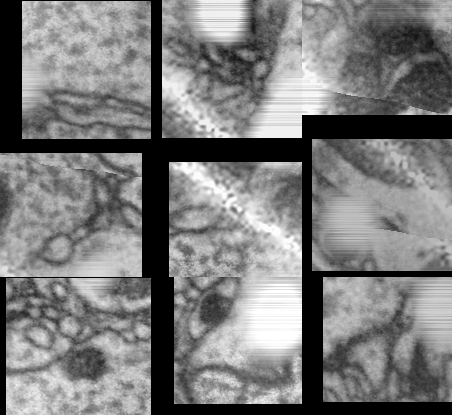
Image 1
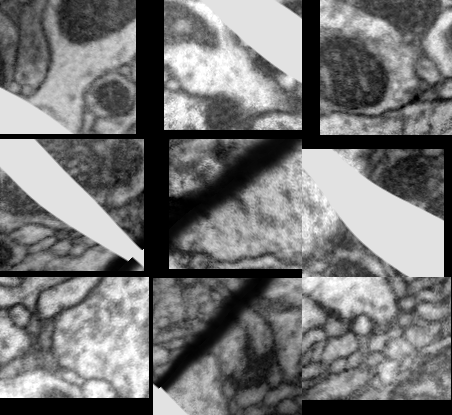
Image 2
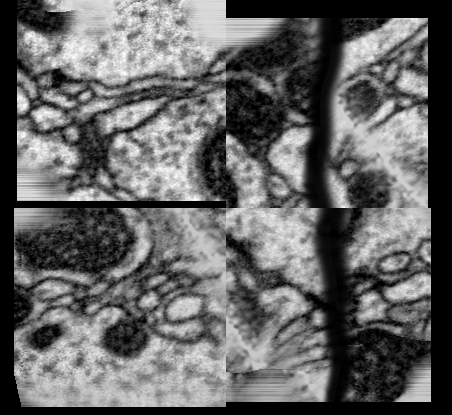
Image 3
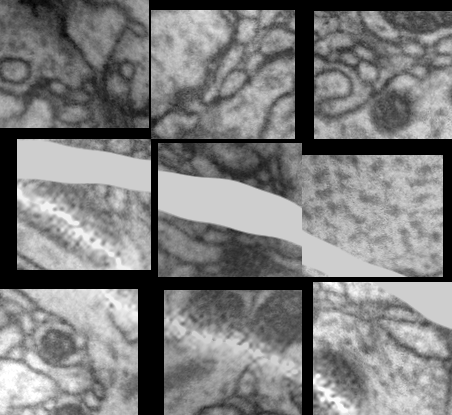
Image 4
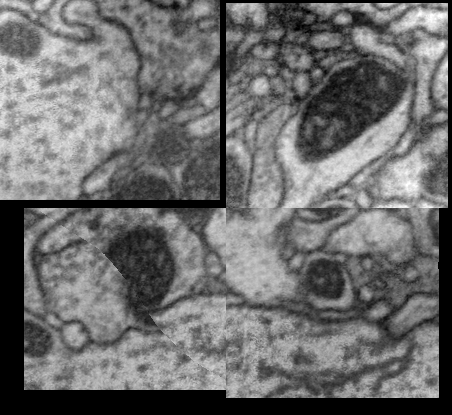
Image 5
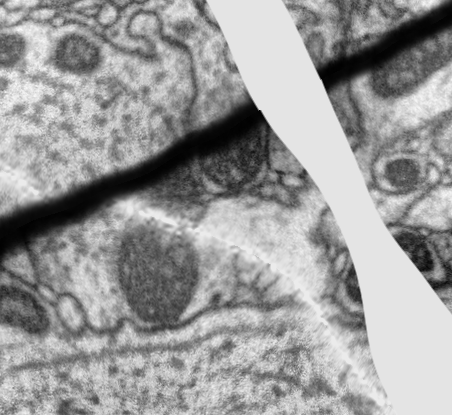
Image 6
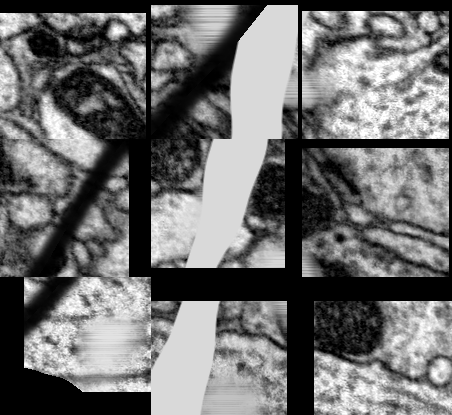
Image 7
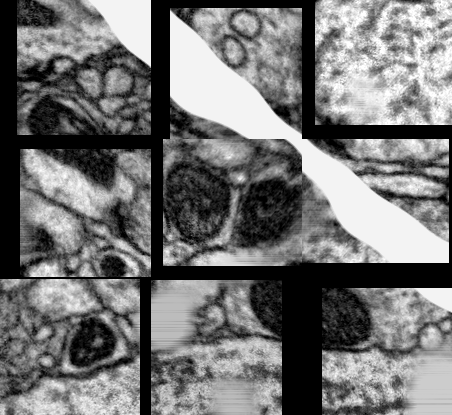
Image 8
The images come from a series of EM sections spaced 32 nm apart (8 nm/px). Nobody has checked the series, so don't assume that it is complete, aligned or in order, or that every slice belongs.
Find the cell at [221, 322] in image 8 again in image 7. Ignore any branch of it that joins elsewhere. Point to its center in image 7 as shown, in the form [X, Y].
[232, 306]

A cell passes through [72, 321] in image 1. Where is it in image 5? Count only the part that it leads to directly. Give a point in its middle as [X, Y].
[43, 3]

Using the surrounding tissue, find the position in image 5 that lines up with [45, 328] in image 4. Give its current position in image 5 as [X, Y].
[345, 203]

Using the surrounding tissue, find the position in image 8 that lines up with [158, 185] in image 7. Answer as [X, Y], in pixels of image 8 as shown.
[191, 248]

